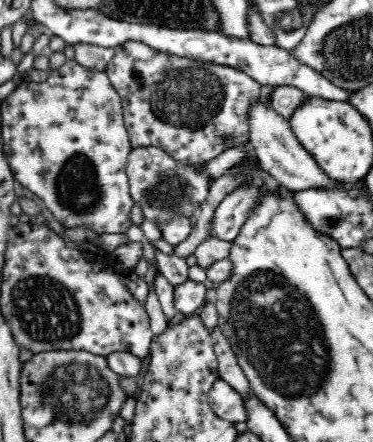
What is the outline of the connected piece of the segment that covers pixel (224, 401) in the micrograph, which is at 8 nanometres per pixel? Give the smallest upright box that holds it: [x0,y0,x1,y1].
[208,377,246,424]

